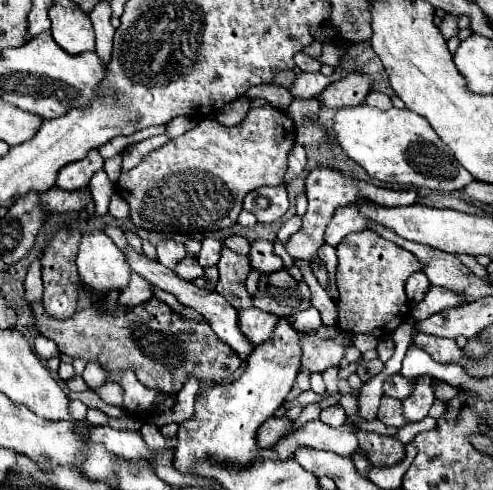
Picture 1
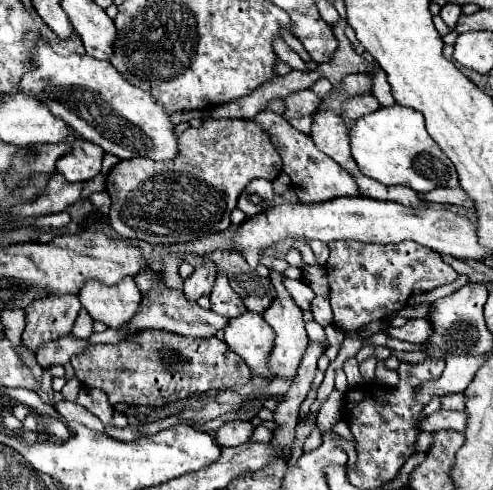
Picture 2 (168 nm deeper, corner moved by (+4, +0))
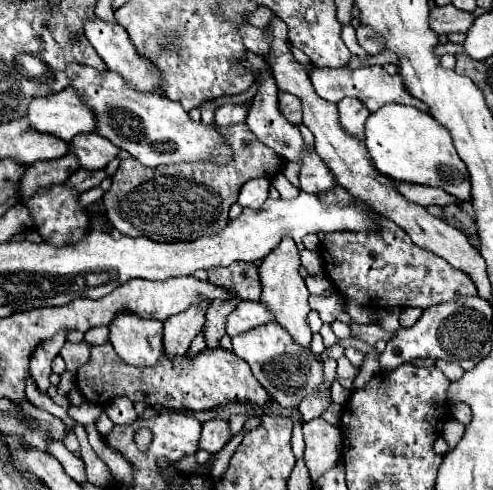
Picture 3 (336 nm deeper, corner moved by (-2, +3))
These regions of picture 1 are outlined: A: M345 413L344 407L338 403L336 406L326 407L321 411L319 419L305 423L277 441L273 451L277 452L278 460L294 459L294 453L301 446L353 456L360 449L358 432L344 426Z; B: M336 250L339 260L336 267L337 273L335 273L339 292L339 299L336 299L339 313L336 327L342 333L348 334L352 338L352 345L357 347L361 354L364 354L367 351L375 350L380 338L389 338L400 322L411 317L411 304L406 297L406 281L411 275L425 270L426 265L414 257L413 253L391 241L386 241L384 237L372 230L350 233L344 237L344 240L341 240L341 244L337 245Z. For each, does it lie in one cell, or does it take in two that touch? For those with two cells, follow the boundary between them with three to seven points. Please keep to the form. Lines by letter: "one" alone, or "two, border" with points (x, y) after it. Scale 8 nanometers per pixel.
A: two, border (318, 419), (333, 427), (343, 426)
B: two, border (351, 337), (360, 333), (367, 333), (373, 334), (378, 339)

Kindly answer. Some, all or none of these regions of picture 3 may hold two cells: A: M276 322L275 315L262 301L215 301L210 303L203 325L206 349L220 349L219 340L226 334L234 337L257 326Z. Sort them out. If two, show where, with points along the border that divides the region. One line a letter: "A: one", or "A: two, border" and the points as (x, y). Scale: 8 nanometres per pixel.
A: two, border (240, 301), (226, 318), (225, 331), (227, 333)

